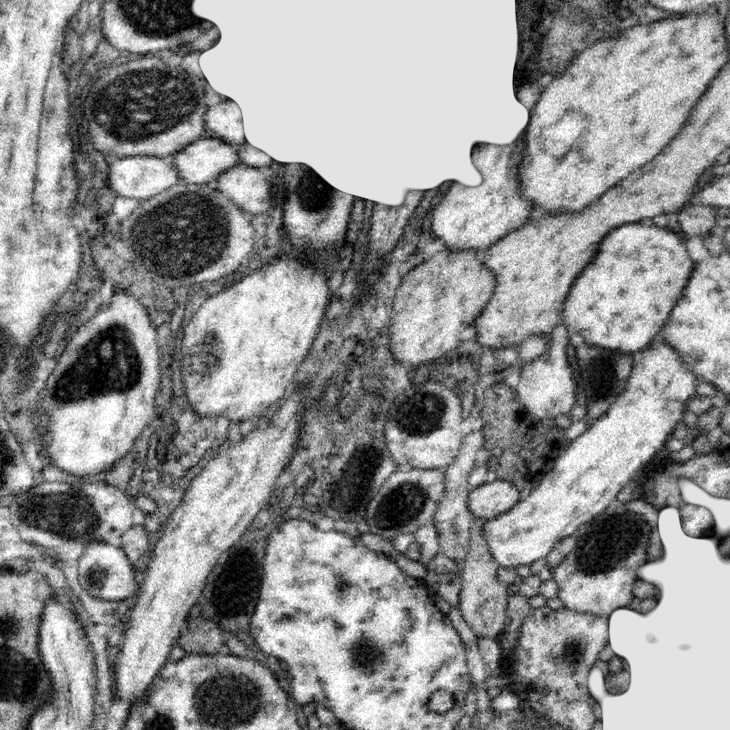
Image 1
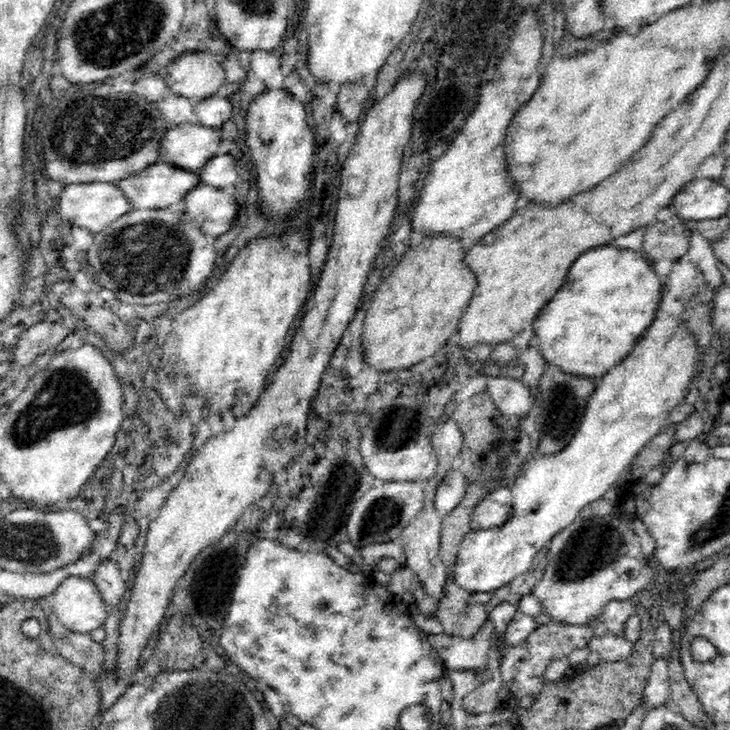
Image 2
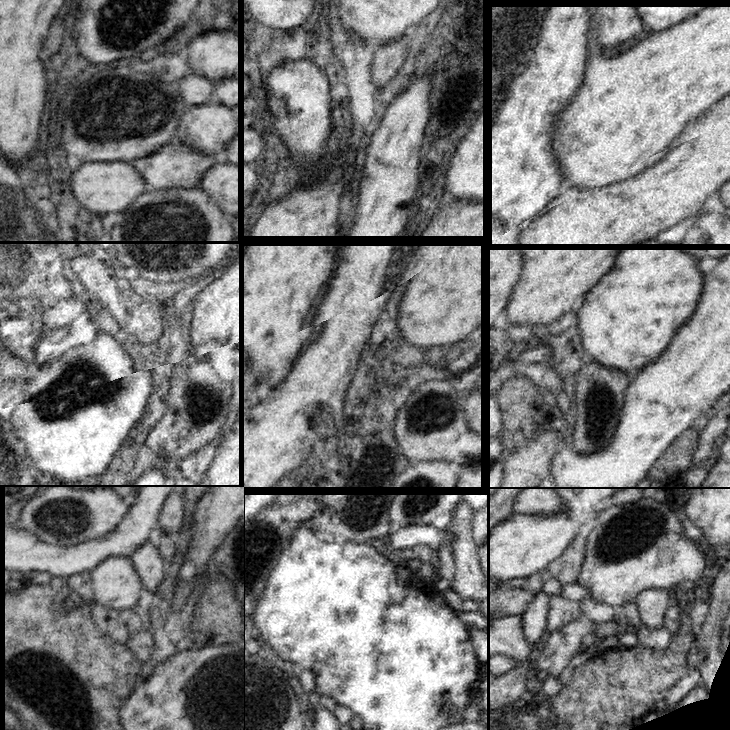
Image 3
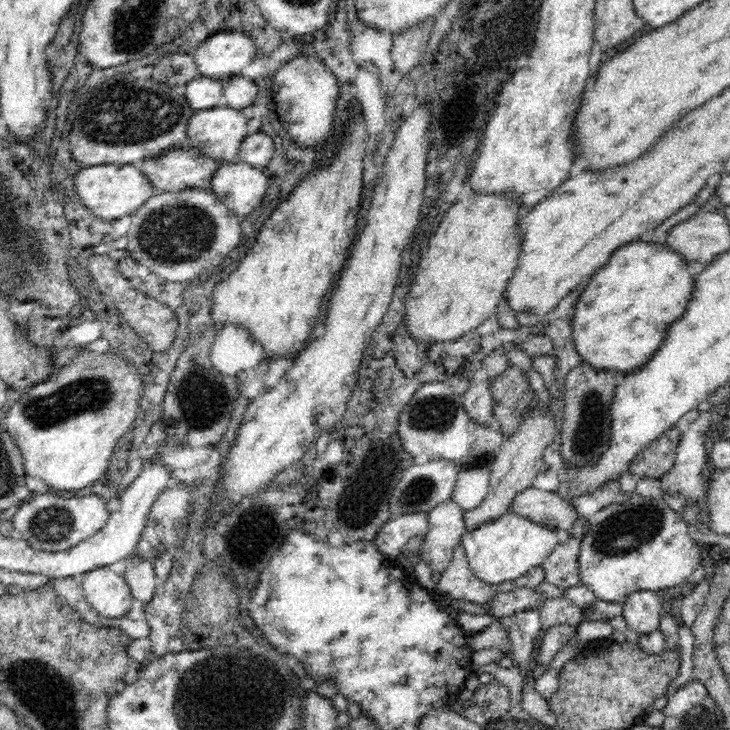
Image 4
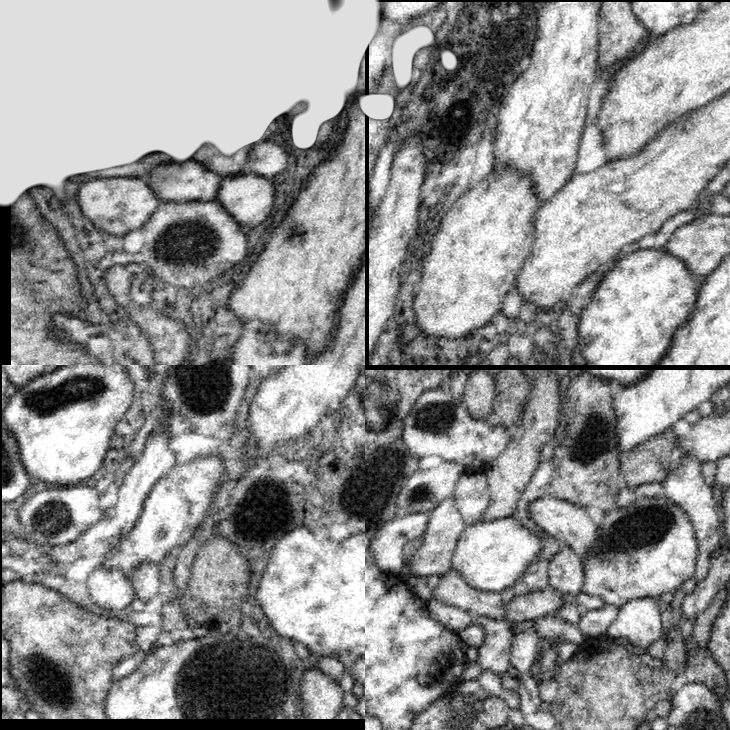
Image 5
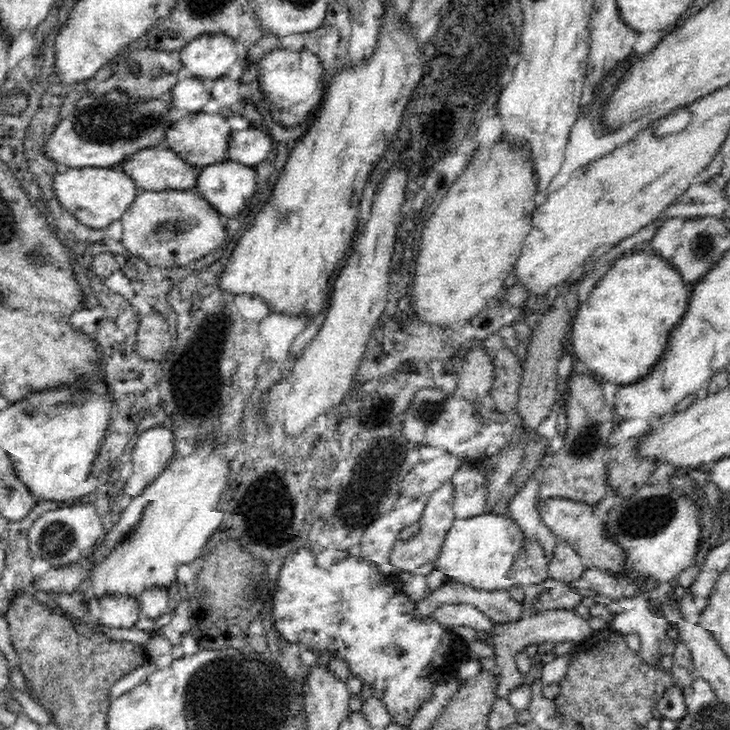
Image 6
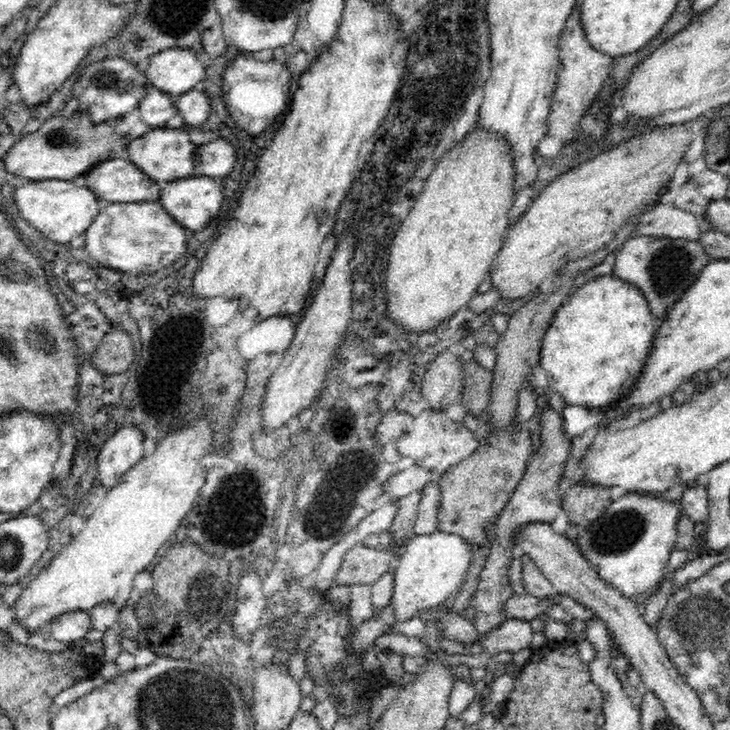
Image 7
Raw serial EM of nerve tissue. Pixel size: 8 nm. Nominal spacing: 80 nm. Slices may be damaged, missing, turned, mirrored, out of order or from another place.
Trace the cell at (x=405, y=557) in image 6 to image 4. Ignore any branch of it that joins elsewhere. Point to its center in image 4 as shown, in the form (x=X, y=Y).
(x=447, y=524)

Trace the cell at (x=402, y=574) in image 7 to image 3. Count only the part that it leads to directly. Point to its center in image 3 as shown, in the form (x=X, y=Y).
(x=710, y=352)

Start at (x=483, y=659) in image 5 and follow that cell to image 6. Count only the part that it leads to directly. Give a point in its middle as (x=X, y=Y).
(x=562, y=626)

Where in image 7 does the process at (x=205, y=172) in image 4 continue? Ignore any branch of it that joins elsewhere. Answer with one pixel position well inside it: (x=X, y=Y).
(x=115, y=182)

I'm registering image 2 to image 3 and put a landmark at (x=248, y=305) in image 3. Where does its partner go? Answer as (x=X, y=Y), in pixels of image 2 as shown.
(x=228, y=320)

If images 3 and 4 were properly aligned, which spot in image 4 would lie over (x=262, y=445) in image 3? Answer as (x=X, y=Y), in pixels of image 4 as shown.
(x=261, y=445)

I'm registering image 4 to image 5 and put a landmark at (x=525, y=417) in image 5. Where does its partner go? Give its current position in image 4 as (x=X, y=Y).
(x=525, y=412)

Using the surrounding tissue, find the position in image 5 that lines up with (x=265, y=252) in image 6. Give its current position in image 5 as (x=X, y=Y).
(x=282, y=265)

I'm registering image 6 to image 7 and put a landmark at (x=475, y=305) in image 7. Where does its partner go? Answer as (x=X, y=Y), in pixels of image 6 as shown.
(x=508, y=288)

